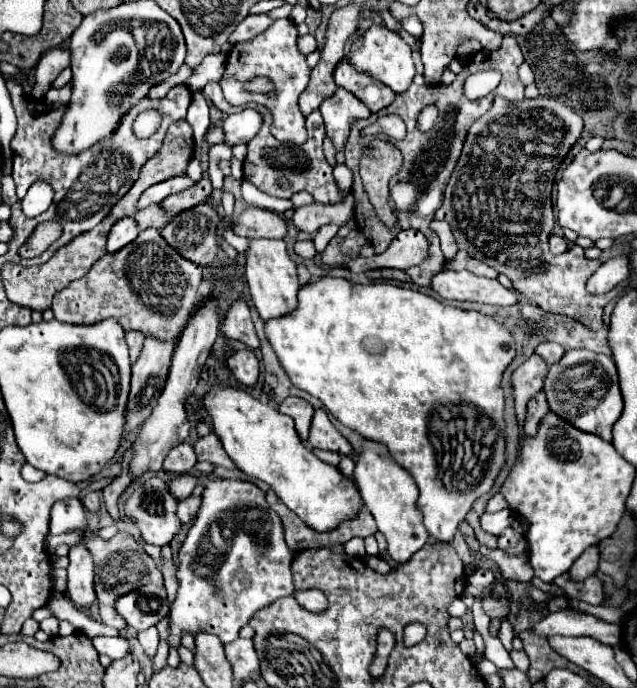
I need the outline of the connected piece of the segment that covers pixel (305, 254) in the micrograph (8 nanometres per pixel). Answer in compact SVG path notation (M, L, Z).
M308 240L308 242L296 242L294 244L294 252L300 256L300 258L314 258L316 256L316 250L314 250L314 244Z

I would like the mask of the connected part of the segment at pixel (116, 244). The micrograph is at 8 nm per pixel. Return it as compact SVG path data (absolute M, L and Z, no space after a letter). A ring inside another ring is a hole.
M122 218L120 222L116 222L108 234L108 244L106 244L106 252L114 254L120 248L124 248L126 244L134 242L138 236L138 228L134 218Z

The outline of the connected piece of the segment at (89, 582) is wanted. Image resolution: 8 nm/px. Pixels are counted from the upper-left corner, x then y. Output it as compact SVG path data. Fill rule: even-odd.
M84 544L76 546L68 554L70 566L68 566L68 588L66 594L72 598L74 606L78 608L90 608L96 600L94 594L94 564L84 548Z

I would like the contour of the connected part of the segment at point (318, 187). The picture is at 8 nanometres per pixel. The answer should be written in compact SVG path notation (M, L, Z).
M262 108L262 118L264 124L258 134L248 142L248 156L244 160L244 180L248 180L250 184L254 184L258 190L276 196L276 198L290 198L296 192L310 192L314 196L316 202L322 204L336 204L342 200L342 194L336 188L334 176L332 176L332 166L326 162L324 154L322 154L322 142L324 142L324 122L318 110L314 110L310 114L310 126L314 126L314 130L310 130L310 140L302 146L294 146L286 148L284 142L278 142L272 134L270 134L270 122L272 122L272 114Z

